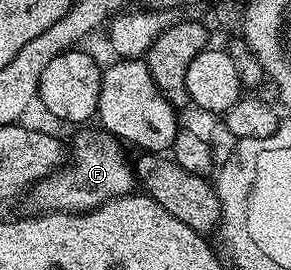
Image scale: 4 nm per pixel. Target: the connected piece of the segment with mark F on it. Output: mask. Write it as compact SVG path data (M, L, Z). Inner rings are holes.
M102 129L84 131L74 141L72 161L37 183L30 196L41 212L86 212L114 197L133 192L136 176L133 168L124 164L123 146L117 138Z

